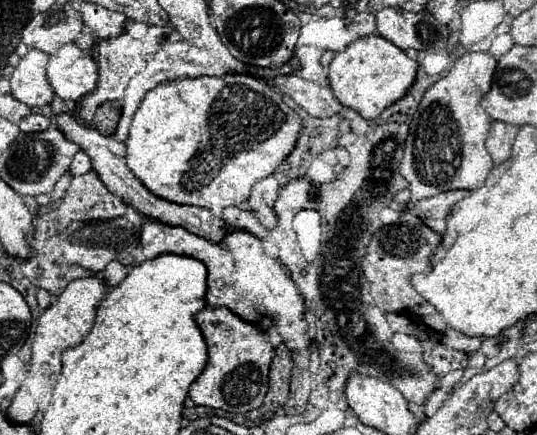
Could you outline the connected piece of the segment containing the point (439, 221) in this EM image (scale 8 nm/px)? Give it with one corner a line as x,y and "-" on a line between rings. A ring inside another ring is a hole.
442,191
434,197
422,199
414,205
414,213
416,217
420,217
430,229
434,229
436,233
444,233
446,229
446,215
450,211
452,205
456,205
460,199
464,199
468,195
468,191

